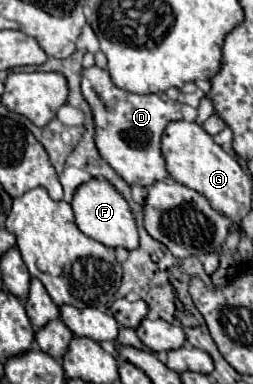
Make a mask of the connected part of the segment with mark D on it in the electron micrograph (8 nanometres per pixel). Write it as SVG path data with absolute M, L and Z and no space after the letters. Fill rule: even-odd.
M92 66L82 72L82 94L92 108L96 122L96 146L102 158L128 182L150 186L168 178L166 162L160 152L160 138L168 122L180 120L180 102L160 94L132 94L112 84L104 68Z

